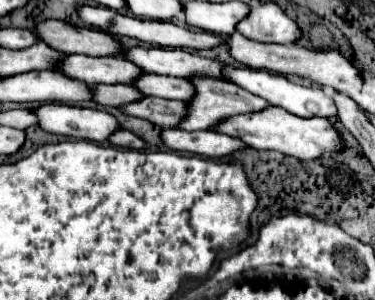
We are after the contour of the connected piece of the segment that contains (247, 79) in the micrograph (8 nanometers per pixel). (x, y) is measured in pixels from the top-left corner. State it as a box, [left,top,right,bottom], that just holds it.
[221,65,337,117]

